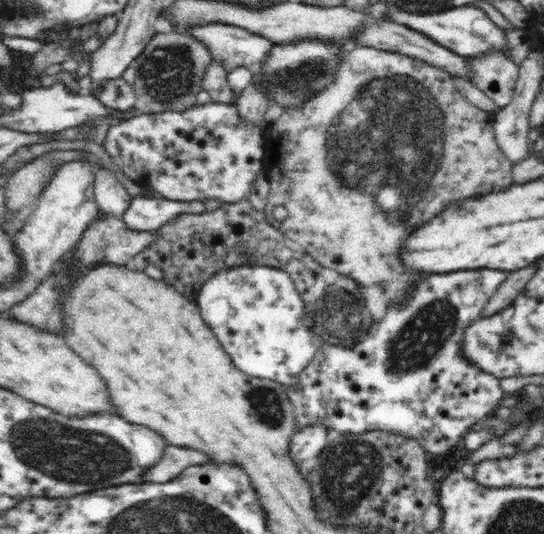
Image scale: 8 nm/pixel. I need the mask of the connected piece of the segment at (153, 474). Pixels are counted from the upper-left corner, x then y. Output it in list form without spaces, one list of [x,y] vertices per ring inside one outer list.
[[[167,445],[162,458],[143,474],[142,482],[164,484],[164,482],[174,480],[188,466],[206,464],[206,462],[208,462],[208,458],[204,454],[200,454],[199,450]]]

